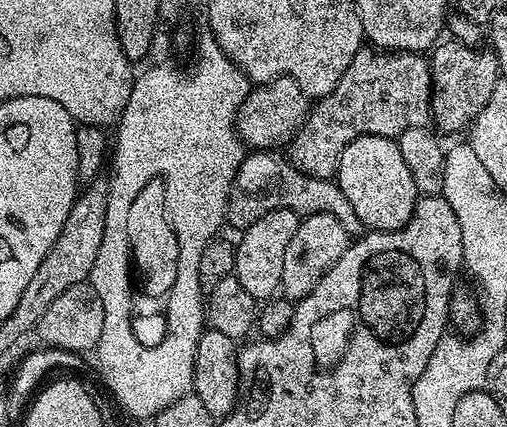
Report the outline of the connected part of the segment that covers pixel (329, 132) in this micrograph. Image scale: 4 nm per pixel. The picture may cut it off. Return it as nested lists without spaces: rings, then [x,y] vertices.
[[[362,49],[355,53],[351,65],[347,65],[347,73],[339,77],[339,85],[335,85],[331,93],[327,93],[310,106],[308,117],[288,144],[289,162],[311,177],[333,179],[337,174],[339,157],[343,149],[359,137],[378,135],[392,139],[402,135],[407,129],[423,127],[430,122],[429,97],[433,92],[432,76],[429,74],[430,60],[416,51],[389,49],[384,53],[374,53],[368,50]]]

